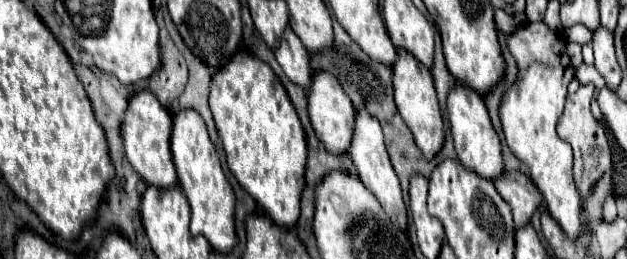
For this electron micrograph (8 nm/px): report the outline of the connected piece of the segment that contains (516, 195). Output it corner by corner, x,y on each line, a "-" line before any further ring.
506,171
494,181
498,193
508,201
514,215
516,229
522,229
530,223
532,215
542,207
544,199
536,185
520,171

